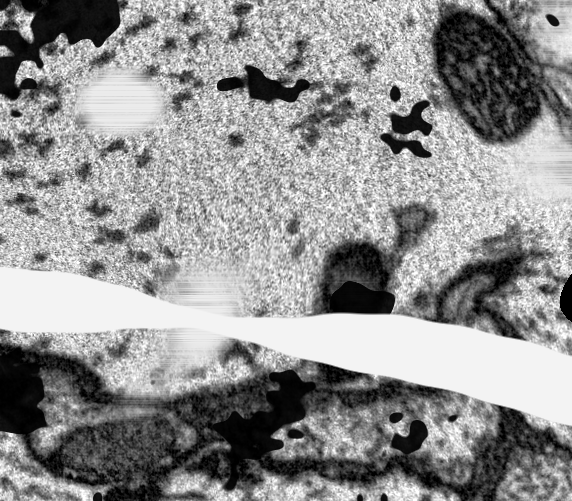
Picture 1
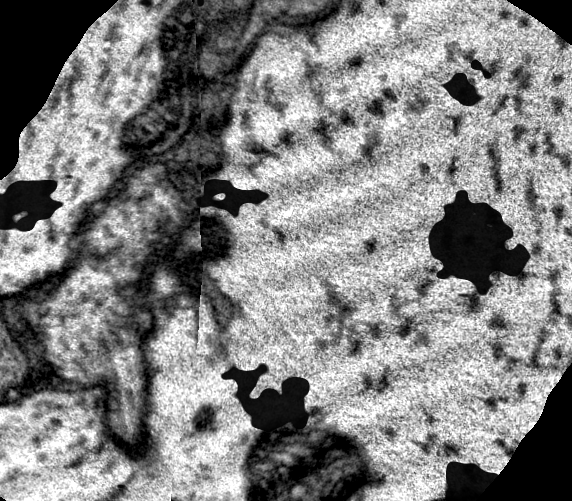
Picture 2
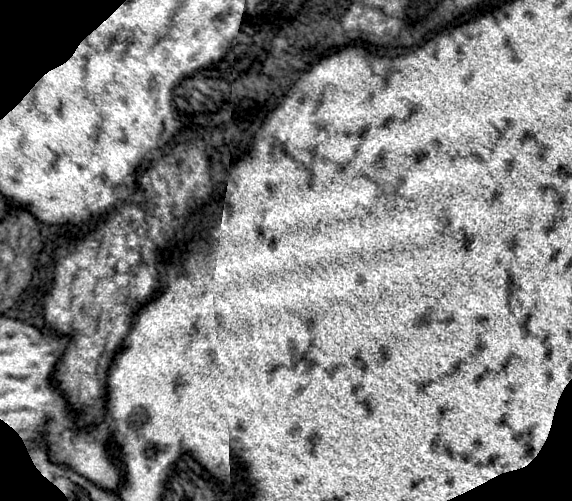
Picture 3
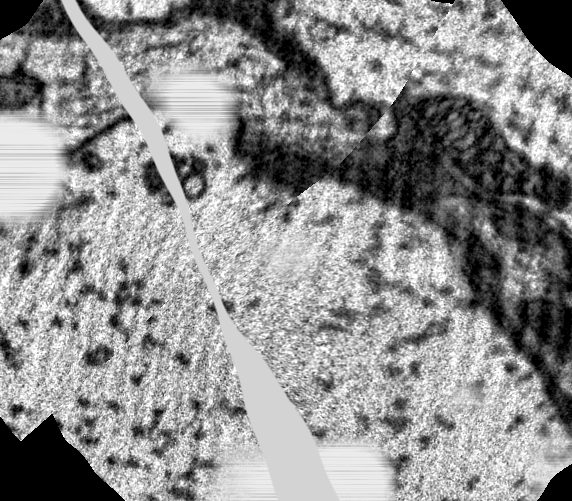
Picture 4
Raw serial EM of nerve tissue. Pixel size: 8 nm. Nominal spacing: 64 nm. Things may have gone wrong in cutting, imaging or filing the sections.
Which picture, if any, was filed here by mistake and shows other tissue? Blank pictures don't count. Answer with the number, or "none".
none

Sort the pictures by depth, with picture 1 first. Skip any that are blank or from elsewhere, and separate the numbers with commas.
1, 2, 3, 4

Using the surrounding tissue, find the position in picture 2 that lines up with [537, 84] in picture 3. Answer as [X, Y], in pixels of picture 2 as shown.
[466, 13]

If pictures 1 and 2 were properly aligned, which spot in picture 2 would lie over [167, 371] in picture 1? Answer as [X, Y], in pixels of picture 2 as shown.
[261, 77]

